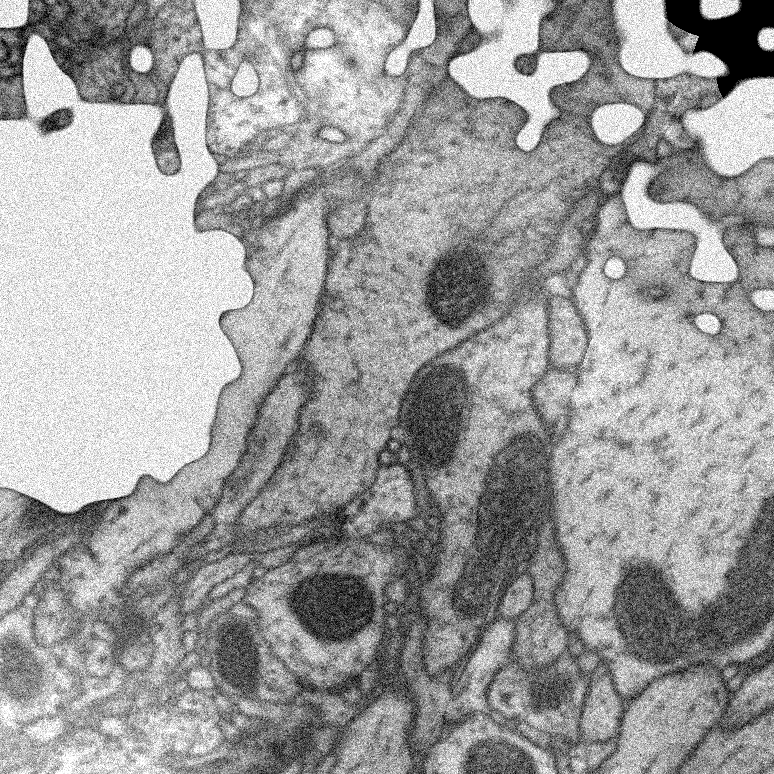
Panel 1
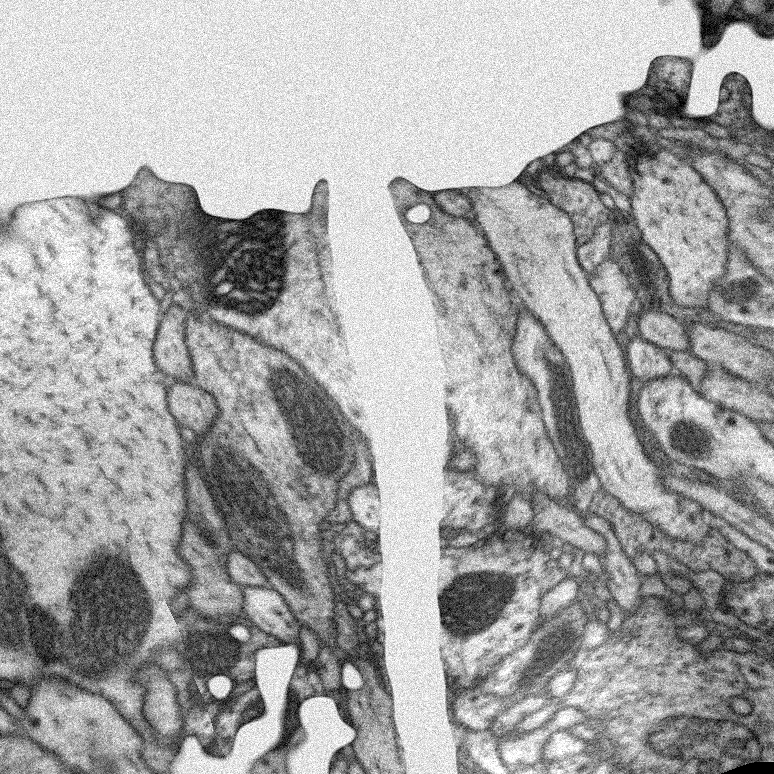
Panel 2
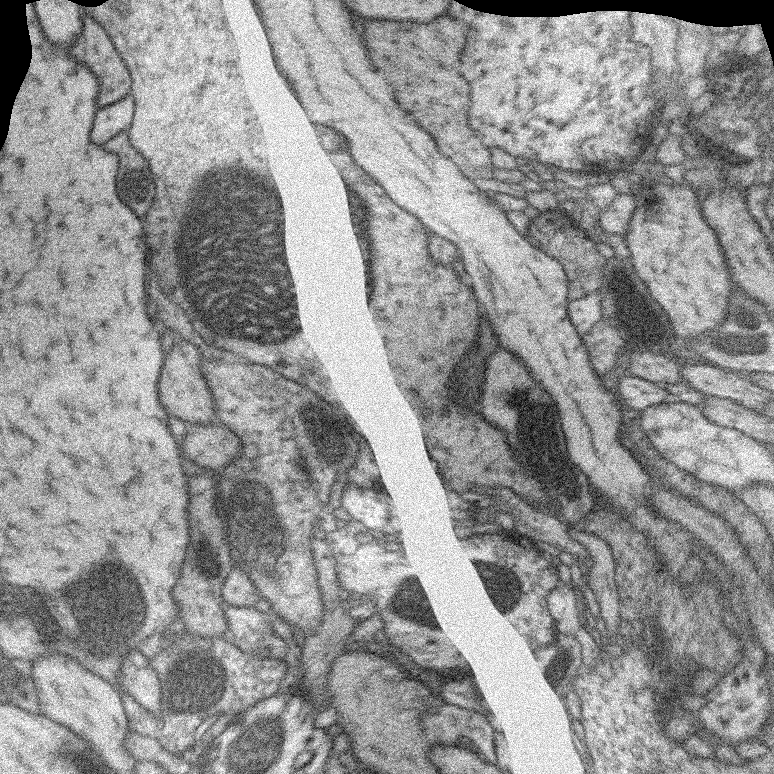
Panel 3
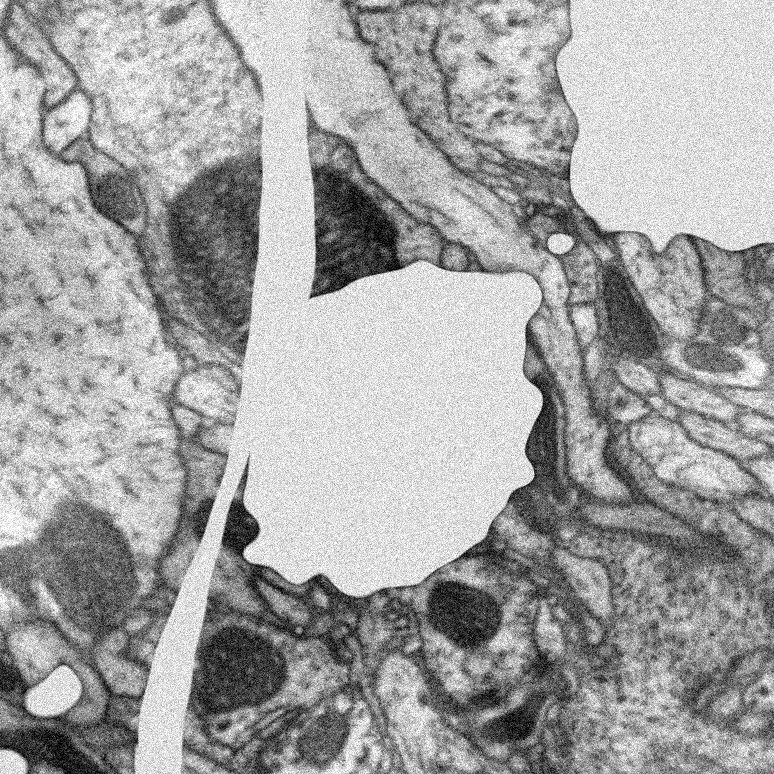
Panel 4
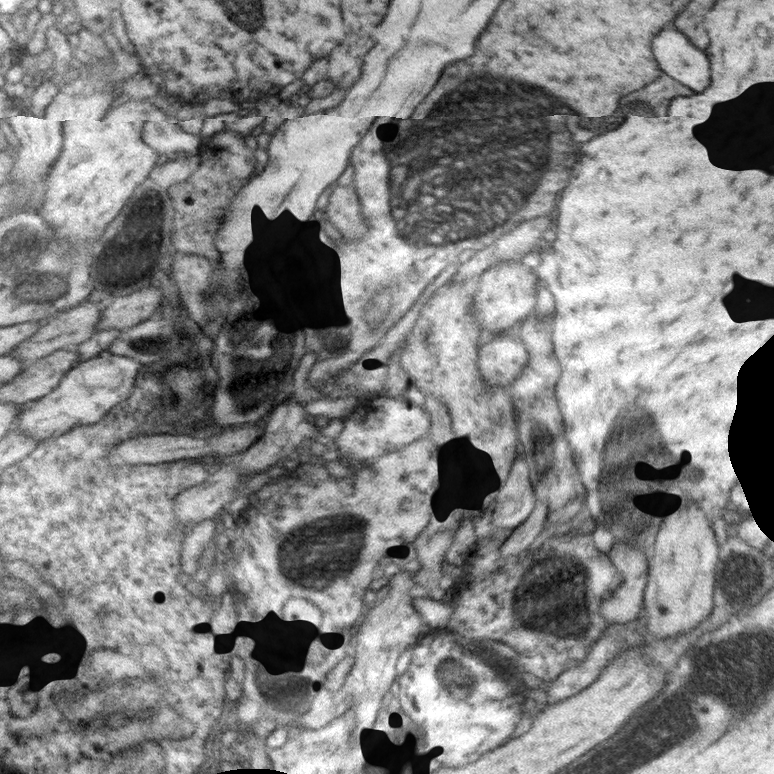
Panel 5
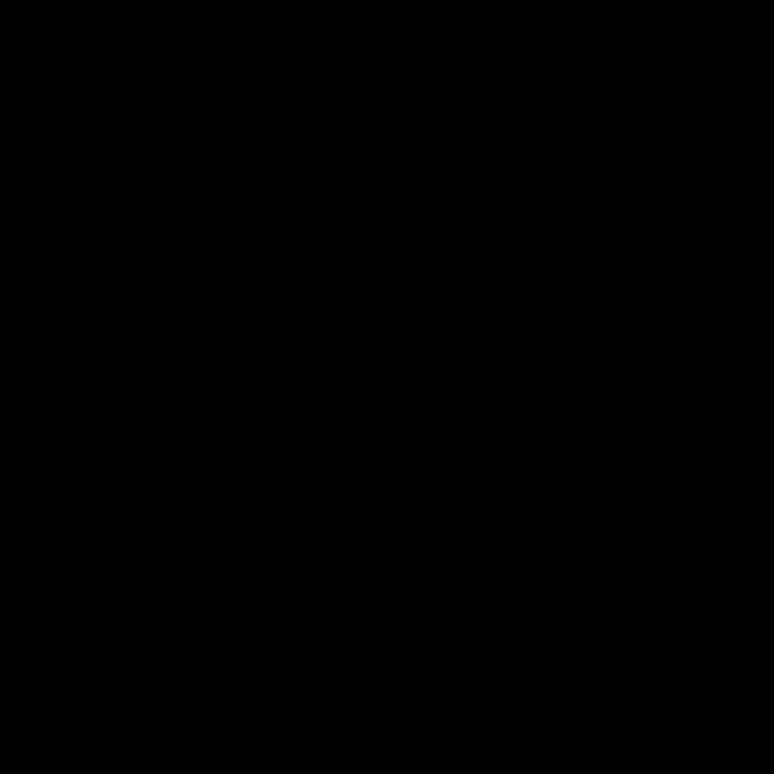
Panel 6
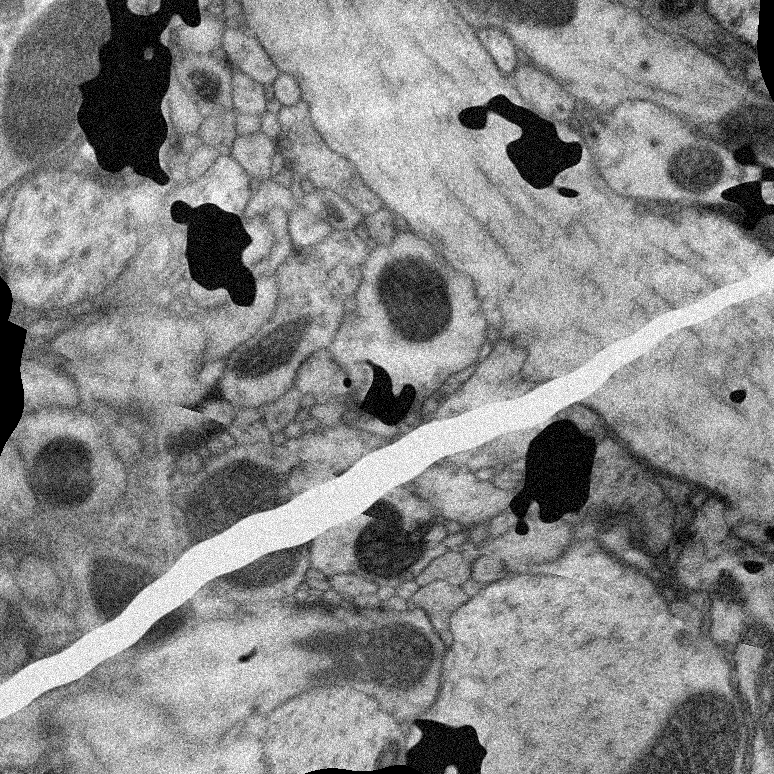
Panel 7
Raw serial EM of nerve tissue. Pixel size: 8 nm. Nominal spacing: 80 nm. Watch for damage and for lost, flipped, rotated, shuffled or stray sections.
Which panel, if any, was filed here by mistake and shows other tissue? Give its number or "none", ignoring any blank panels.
7

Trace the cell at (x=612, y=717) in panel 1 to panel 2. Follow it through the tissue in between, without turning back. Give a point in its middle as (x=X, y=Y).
(x=161, y=706)

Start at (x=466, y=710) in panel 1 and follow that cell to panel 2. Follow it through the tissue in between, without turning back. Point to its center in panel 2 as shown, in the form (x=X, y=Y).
(x=265, y=607)

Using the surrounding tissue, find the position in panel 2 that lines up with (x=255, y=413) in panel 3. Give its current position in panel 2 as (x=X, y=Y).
(x=236, y=389)

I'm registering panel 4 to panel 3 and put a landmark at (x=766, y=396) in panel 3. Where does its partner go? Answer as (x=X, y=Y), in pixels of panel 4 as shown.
(x=751, y=414)

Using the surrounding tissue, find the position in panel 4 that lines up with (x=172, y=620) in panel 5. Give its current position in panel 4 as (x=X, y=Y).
(x=611, y=695)

